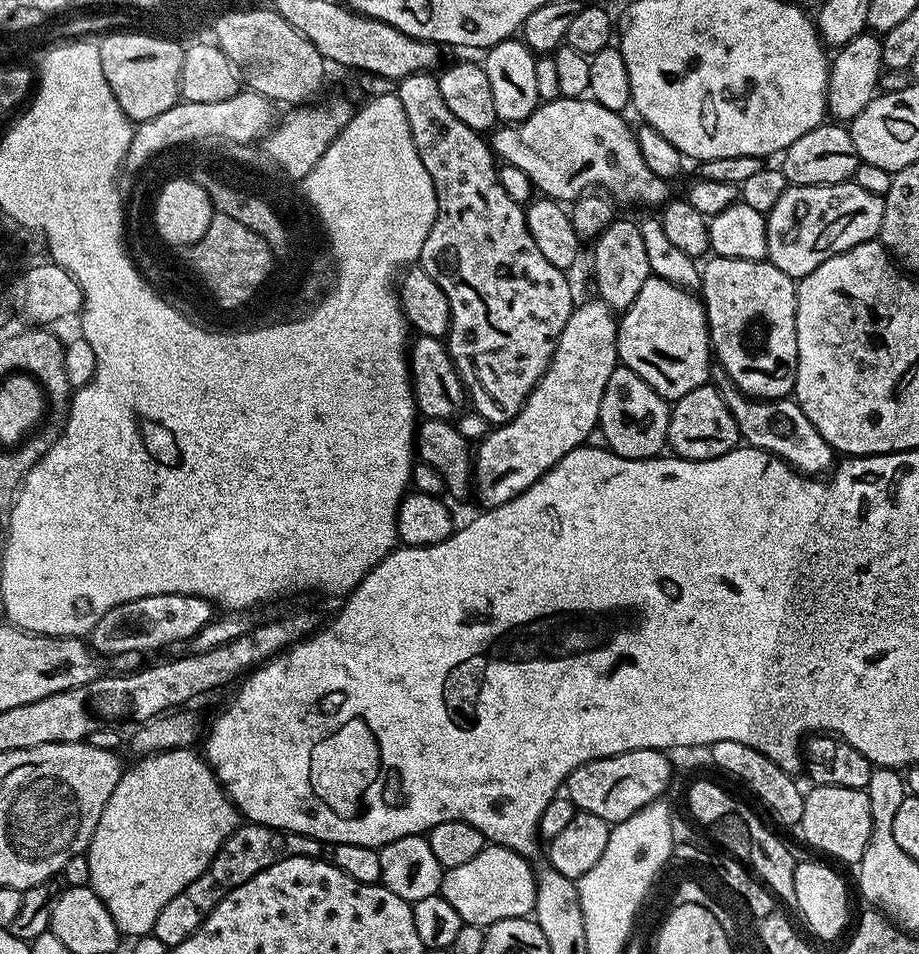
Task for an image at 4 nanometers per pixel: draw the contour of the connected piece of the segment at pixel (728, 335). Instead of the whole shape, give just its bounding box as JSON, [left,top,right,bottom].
[698,255,798,400]

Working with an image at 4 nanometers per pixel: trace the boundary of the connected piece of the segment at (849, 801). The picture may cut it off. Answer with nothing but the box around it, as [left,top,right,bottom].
[799,786,872,866]

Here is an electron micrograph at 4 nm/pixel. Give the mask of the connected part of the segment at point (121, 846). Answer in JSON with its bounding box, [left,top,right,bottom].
[86,748,242,938]

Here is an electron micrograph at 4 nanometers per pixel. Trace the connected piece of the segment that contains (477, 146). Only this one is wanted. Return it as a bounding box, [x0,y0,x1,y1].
[395,71,574,426]

